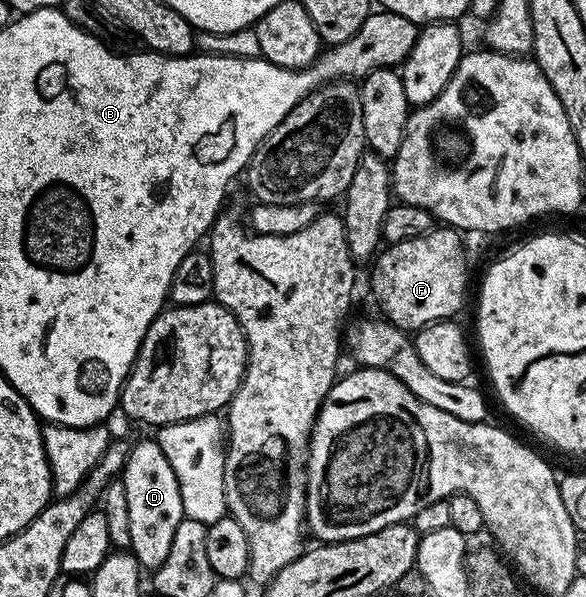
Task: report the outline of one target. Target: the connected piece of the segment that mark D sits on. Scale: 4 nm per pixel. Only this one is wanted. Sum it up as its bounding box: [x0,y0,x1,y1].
[122,439,185,571]

